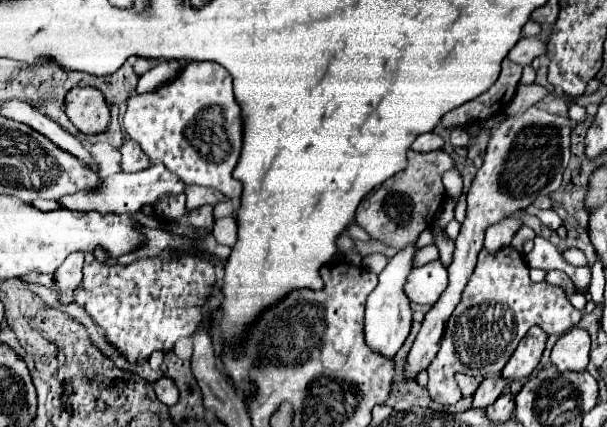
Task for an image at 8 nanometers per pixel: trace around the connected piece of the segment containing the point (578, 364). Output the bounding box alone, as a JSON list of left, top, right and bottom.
[551,327,591,371]

